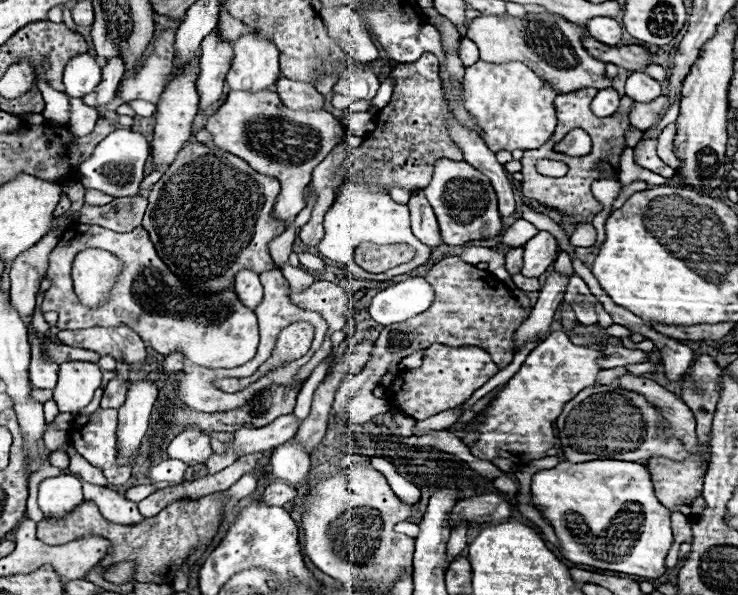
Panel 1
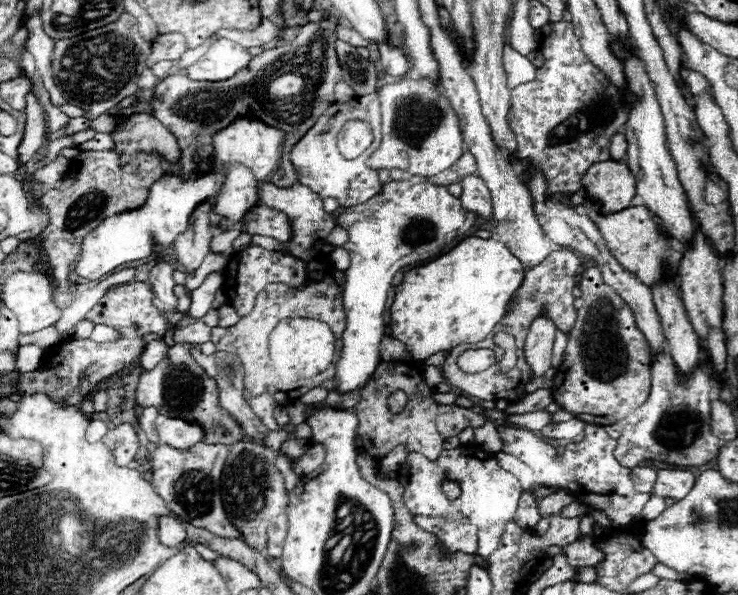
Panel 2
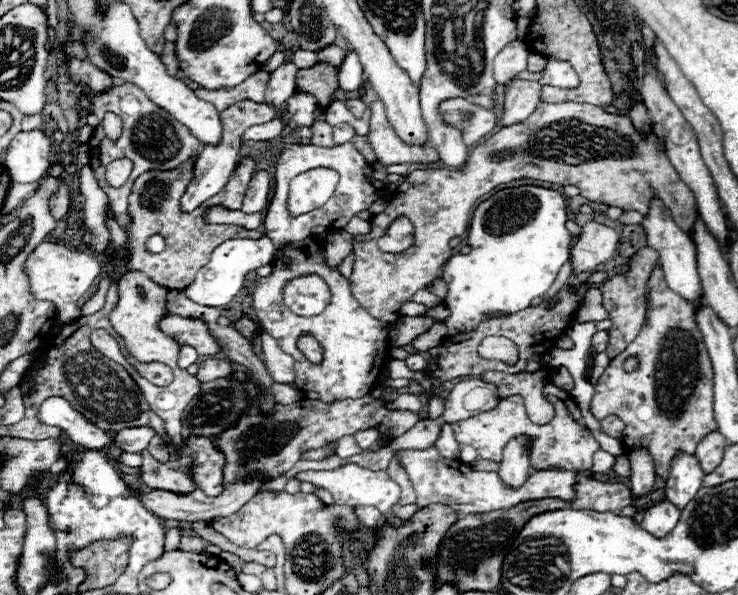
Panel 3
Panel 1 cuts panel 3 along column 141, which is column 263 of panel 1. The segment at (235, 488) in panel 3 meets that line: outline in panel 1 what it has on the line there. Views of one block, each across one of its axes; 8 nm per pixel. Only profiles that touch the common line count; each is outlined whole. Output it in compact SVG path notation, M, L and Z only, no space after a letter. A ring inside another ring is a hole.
M272 482L266 486L262 502L266 504L276 504L276 506L284 506L288 500L296 498L296 488L284 482Z

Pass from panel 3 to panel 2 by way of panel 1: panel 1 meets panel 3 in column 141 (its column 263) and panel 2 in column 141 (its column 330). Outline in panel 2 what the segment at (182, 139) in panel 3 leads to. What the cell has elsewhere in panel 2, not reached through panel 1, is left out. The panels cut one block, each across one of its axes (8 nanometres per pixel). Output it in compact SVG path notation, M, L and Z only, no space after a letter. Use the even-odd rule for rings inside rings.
M132 114L128 116L116 132L112 132L120 164L130 162L134 152L156 152L162 154L168 162L178 162L180 148L170 130L166 130L154 116Z

